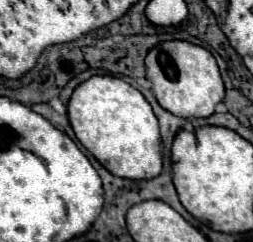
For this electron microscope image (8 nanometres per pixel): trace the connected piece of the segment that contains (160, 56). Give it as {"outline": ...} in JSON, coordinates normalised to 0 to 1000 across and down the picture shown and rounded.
{"outline":[[[723,165],[636,174],[589,207],[573,273],[581,331],[605,347],[597,372],[621,421],[676,471],[708,471],[723,488],[818,488],[850,463],[850,438],[889,397],[889,355],[858,256],[842,223],[818,215],[802,190]]]}

